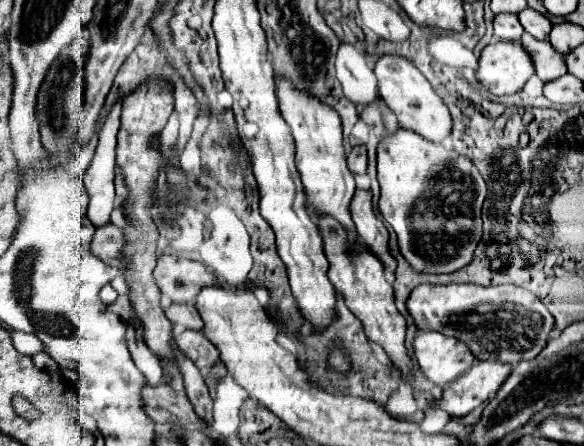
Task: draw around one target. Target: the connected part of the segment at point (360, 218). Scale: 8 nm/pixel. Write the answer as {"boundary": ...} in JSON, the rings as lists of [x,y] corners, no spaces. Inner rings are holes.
{"boundary":[[[356,190],[354,194],[354,204],[350,204],[352,212],[354,212],[354,224],[358,230],[358,236],[362,240],[362,244],[366,246],[368,252],[372,252],[382,264],[384,270],[390,272],[394,276],[396,272],[396,258],[392,256],[390,248],[388,248],[388,230],[382,224],[382,220],[376,218],[374,210],[372,210],[372,194],[370,190]]]}

